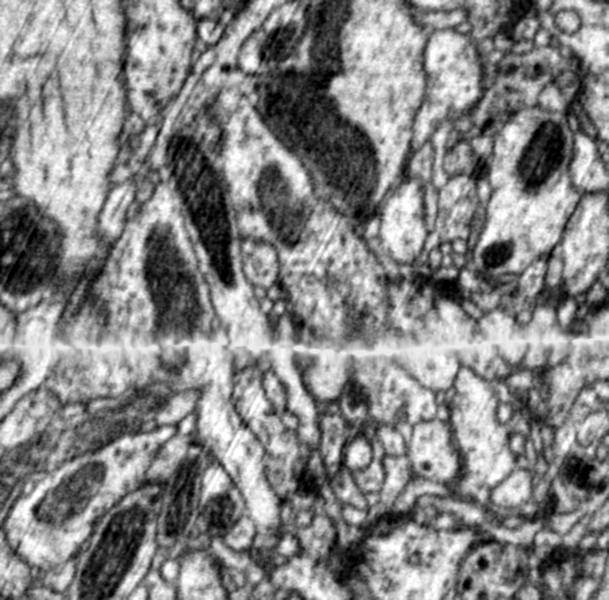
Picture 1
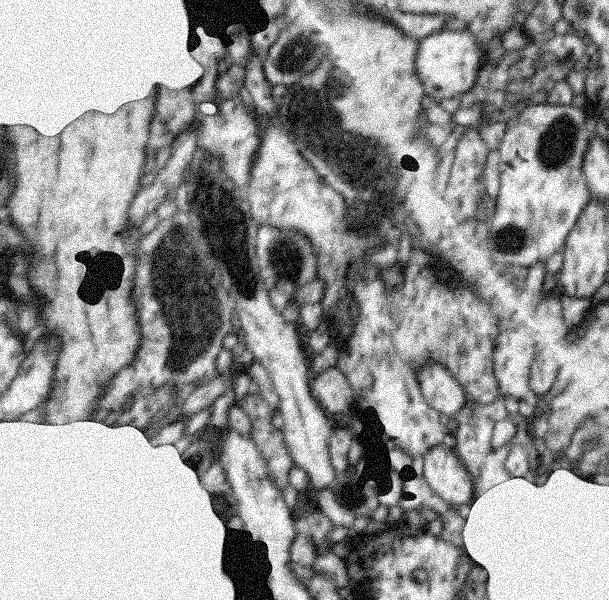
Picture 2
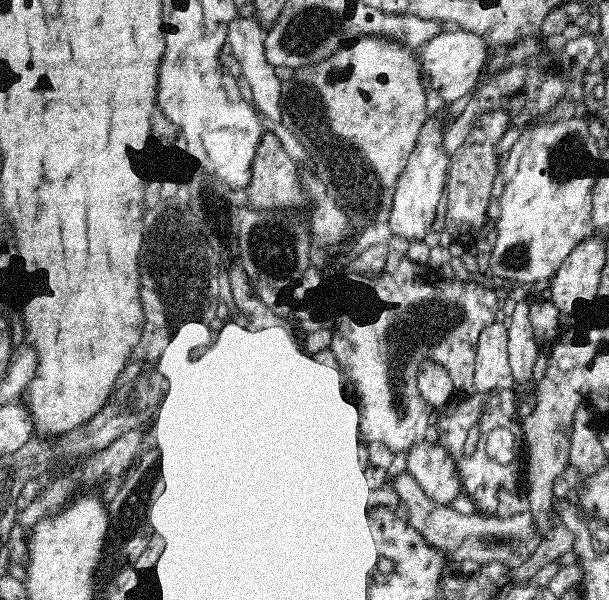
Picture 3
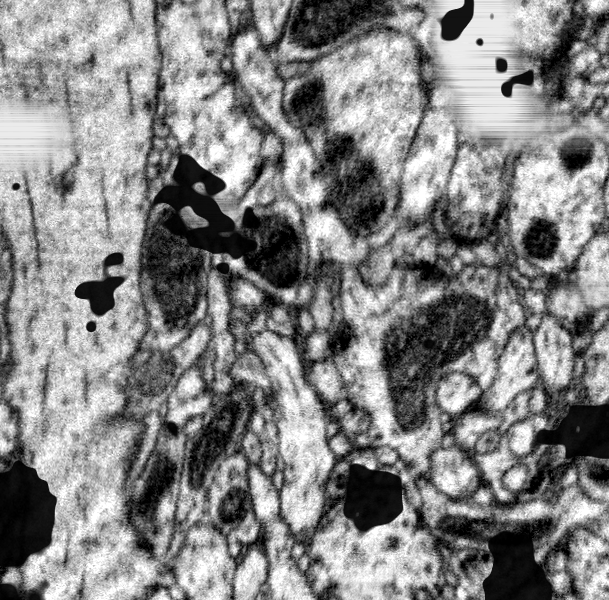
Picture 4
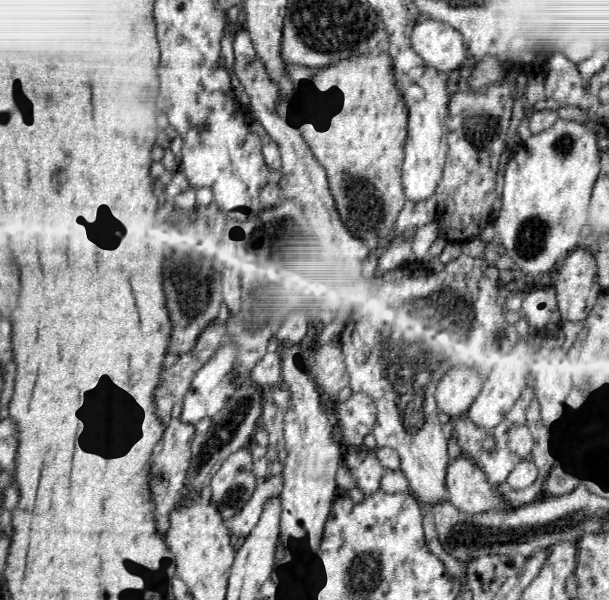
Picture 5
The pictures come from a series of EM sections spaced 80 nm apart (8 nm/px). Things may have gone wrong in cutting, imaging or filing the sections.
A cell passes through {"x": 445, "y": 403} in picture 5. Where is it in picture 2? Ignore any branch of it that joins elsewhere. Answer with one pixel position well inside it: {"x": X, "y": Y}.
{"x": 443, "y": 392}

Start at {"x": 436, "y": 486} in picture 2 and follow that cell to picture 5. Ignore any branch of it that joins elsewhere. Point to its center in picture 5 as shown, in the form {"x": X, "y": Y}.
{"x": 467, "y": 488}

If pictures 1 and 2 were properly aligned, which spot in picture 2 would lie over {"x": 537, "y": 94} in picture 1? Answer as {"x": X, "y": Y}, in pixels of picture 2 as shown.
{"x": 548, "y": 84}

